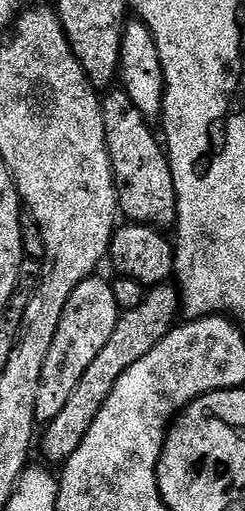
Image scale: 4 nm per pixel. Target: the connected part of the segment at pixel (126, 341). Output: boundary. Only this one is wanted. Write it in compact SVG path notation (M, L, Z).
M171 284L150 287L144 293L141 304L137 304L137 308L129 308L120 313L117 328L113 328L113 336L109 336L104 350L93 359L93 365L86 370L85 376L81 376L77 388L69 395L69 401L65 403L64 410L52 422L46 423L44 430L47 431L44 434L42 431L43 454L49 461L59 462L58 464L66 463L67 458L73 456L73 452L77 452L77 448L81 448L81 440L85 440L85 432L89 432L89 428L93 428L93 420L97 420L97 412L101 412L105 400L109 400L109 392L113 392L117 380L121 380L121 376L125 376L125 372L129 372L129 368L133 368L133 364L137 364L137 360L141 360L141 356L149 356L149 352L153 352L153 348L157 348L157 344L161 344L161 340L165 340L168 332L175 329L180 318L181 294Z

